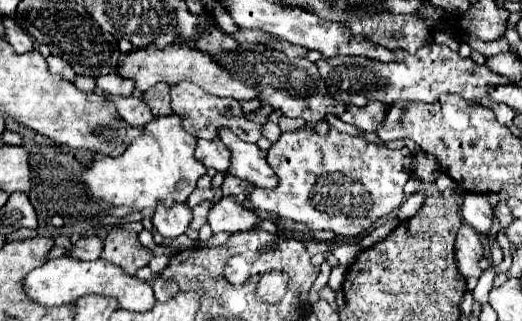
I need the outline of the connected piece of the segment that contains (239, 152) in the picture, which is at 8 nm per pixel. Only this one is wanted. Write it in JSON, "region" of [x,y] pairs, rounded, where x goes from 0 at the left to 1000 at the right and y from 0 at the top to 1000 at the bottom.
{"region":[[[441,402],[418,408],[418,439],[425,439],[444,477],[444,508],[437,520],[441,545],[467,558],[490,583],[529,583],[533,551],[525,551],[525,533],[510,508],[510,470],[502,470],[490,445],[464,439]]]}

